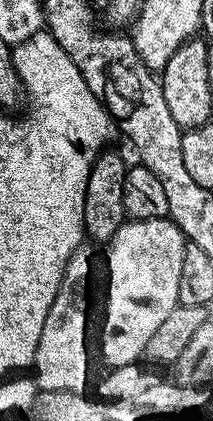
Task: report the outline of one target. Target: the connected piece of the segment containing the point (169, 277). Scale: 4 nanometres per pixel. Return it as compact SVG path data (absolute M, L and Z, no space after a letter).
M167 218L162 220L128 220L118 230L118 234L114 234L114 238L108 240L106 247L103 249L103 252L105 251L104 256L99 256L96 252L87 252L87 250L75 252L66 266L62 286L54 298L54 306L50 306L50 310L46 314L46 322L42 326L42 334L38 338L34 379L40 392L87 393L92 390L88 388L94 387L99 380L106 379L111 372L119 374L133 367L137 363L136 359L139 361L143 357L146 346L150 343L150 338L158 331L158 326L162 326L162 321L168 317L170 310L174 310L176 305L180 303L178 278L182 278L182 254L184 253L185 243L182 230L172 220Z

